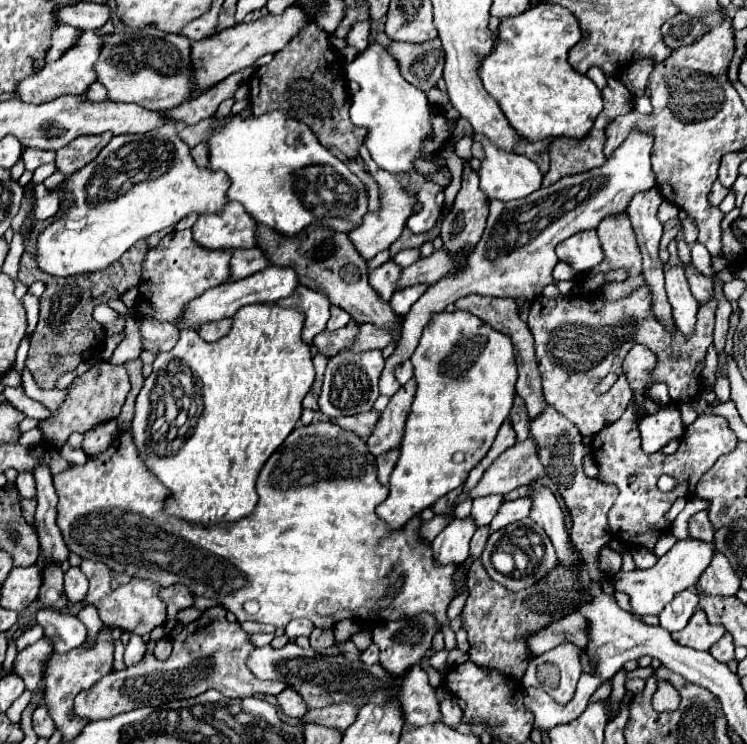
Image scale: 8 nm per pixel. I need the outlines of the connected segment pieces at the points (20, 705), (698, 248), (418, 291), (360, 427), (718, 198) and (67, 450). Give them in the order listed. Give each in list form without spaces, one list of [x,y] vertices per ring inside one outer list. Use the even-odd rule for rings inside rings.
[[[24,690],[24,692],[22,692],[22,696],[20,696],[20,698],[18,698],[10,708],[8,708],[8,712],[6,712],[6,714],[8,714],[8,718],[10,718],[12,722],[18,722],[18,720],[20,720],[20,714],[22,714],[22,712],[24,712],[24,708],[28,706],[30,698],[32,698],[32,694],[30,694],[28,690]]]
[[[698,242],[692,246],[692,262],[690,262],[690,264],[698,266],[698,268],[696,268],[698,272],[714,278],[714,272],[712,272],[712,268],[710,268],[710,252],[708,252],[702,244],[698,244]]]
[[[416,284],[416,286],[408,286],[408,288],[400,290],[400,292],[394,292],[394,296],[392,296],[392,300],[390,300],[394,312],[400,314],[400,308],[402,308],[402,314],[406,314],[406,312],[412,308],[412,304],[414,304],[426,290],[428,290],[426,284]]]
[[[370,410],[366,414],[356,414],[356,416],[342,416],[342,418],[332,418],[332,424],[338,424],[340,428],[358,434],[360,438],[368,438],[368,434],[374,430],[376,422],[378,422],[378,412]]]
[[[714,182],[714,186],[712,186],[712,192],[708,194],[708,202],[712,204],[712,206],[718,206],[724,198],[726,198],[726,194],[728,194],[730,190],[726,188],[726,186],[722,186],[720,182]]]
[[[68,442],[66,444],[54,444],[54,448],[62,454],[62,458],[66,458],[66,462],[70,464],[84,464],[86,462],[86,454],[80,448],[72,448]]]

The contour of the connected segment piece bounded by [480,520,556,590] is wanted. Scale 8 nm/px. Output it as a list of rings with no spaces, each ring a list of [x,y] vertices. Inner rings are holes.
[[[522,520],[522,522],[518,522],[516,526],[506,526],[506,528],[502,530],[502,536],[490,536],[490,538],[488,538],[488,544],[486,544],[486,548],[484,548],[482,556],[480,556],[480,560],[482,560],[482,564],[486,566],[488,576],[490,576],[492,580],[500,582],[500,584],[506,586],[508,590],[522,590],[522,588],[532,586],[532,584],[538,582],[540,578],[544,578],[544,576],[556,566],[556,550],[554,550],[554,546],[552,546],[550,538],[546,536],[546,532],[544,532],[540,526],[536,526],[534,520]],[[500,550],[510,552],[510,554],[516,552],[516,550],[522,550],[522,552],[528,556],[528,564],[526,564],[524,572],[514,572],[514,574],[508,574],[508,576],[498,574],[498,570],[492,566],[490,558],[492,558],[494,552],[500,552]]]

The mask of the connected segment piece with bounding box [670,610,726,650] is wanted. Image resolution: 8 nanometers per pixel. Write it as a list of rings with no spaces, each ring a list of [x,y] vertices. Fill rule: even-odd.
[[[696,610],[690,618],[688,626],[682,632],[672,632],[670,636],[682,646],[690,646],[694,650],[710,650],[710,646],[724,634],[722,626],[712,626],[704,614],[704,610]]]

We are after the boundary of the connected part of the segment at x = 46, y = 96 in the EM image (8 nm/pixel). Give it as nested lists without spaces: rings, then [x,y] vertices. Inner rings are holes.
[[[94,30],[82,32],[76,46],[72,46],[60,60],[46,64],[38,74],[32,74],[30,78],[24,78],[22,82],[18,82],[18,90],[16,90],[18,98],[28,104],[44,104],[44,102],[50,102],[64,94],[84,94],[88,90],[88,86],[96,80],[92,66],[98,60],[102,40],[104,40],[104,36],[98,36]]]

